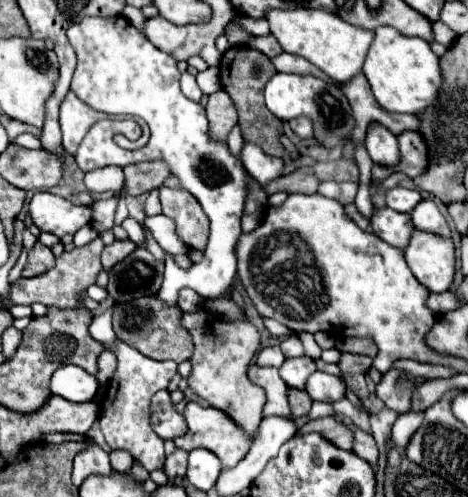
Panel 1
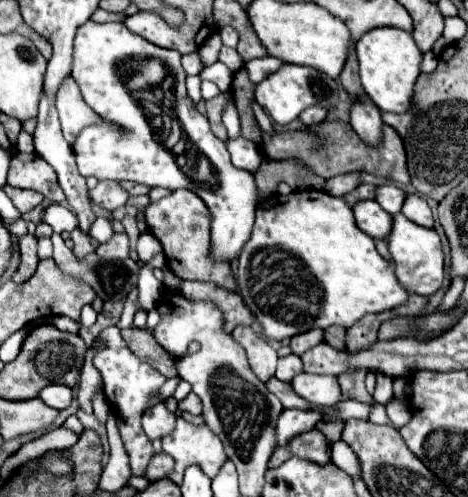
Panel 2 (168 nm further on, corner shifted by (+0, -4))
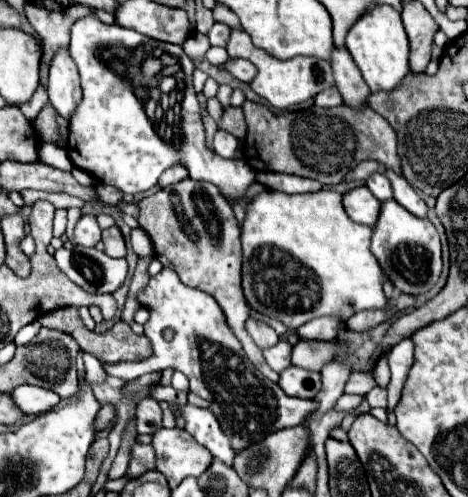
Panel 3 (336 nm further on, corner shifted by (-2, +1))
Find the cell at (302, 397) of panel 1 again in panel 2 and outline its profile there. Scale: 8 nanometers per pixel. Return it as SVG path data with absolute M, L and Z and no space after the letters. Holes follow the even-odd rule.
M320 422L318 428L330 438L330 442L334 442L334 440L340 440L340 436L342 436L342 428L344 428L344 422L332 422L330 428L328 428L324 422Z

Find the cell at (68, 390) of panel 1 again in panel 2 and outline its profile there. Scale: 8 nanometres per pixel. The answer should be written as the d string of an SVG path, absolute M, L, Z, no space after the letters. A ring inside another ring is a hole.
M50 384L38 392L38 398L42 398L44 404L50 408L64 410L72 400L72 388L62 384Z

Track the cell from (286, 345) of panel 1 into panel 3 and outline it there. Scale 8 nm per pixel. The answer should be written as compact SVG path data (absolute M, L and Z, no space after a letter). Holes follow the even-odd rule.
M318 317L310 323L304 323L300 329L296 329L300 339L316 339L316 341L332 341L338 335L338 329L344 321L336 317Z

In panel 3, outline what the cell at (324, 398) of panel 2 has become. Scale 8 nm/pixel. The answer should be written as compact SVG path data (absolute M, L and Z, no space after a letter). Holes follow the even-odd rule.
M290 365L286 371L280 373L278 385L282 387L282 391L286 395L312 399L322 387L322 377L320 377L320 373L312 373L312 371L306 371L302 367Z

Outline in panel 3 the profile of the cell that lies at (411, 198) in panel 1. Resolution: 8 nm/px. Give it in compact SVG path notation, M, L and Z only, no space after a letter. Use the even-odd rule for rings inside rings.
M374 173L368 177L366 181L368 189L372 191L372 195L378 199L378 201L388 201L388 199L394 199L392 195L392 187L390 187L390 181L386 179L386 175L380 175L380 173Z

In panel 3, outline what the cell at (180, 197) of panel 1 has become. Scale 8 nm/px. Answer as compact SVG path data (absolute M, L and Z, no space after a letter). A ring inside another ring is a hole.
M184 179L172 187L160 189L150 197L144 197L138 205L138 223L150 235L154 243L154 253L160 259L160 263L164 267L174 269L180 281L188 287L202 289L218 301L228 319L230 329L244 345L246 357L260 369L262 375L276 383L280 375L276 371L270 371L270 365L266 363L266 359L262 359L262 351L244 331L250 307L246 305L240 287L240 225L232 213L230 203L220 195L220 191L212 183Z

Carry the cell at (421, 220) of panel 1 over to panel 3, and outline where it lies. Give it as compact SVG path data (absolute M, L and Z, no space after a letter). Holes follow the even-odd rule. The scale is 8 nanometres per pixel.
M386 171L386 177L392 183L394 189L394 199L408 209L416 217L426 217L428 215L428 205L422 201L422 197L410 187L410 183L402 175L394 175L394 171Z

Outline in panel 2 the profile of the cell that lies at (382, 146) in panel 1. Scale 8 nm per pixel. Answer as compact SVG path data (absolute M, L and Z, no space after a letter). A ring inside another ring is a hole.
M360 96L350 106L350 124L356 130L356 134L370 146L380 144L382 138L382 120L380 110L368 96Z

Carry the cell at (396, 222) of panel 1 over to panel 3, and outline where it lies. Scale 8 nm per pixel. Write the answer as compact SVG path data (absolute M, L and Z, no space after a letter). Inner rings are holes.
M366 185L356 187L344 195L344 209L346 209L348 217L356 223L374 227L374 223L378 221L380 207L382 207L382 203L370 193L370 189Z

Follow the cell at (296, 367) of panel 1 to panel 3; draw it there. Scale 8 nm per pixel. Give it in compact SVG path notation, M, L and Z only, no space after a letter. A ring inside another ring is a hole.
M280 341L278 345L274 345L272 349L266 349L264 351L264 357L268 361L268 365L276 371L276 373L282 373L286 367L290 367L290 351L292 347L286 343L286 341Z

